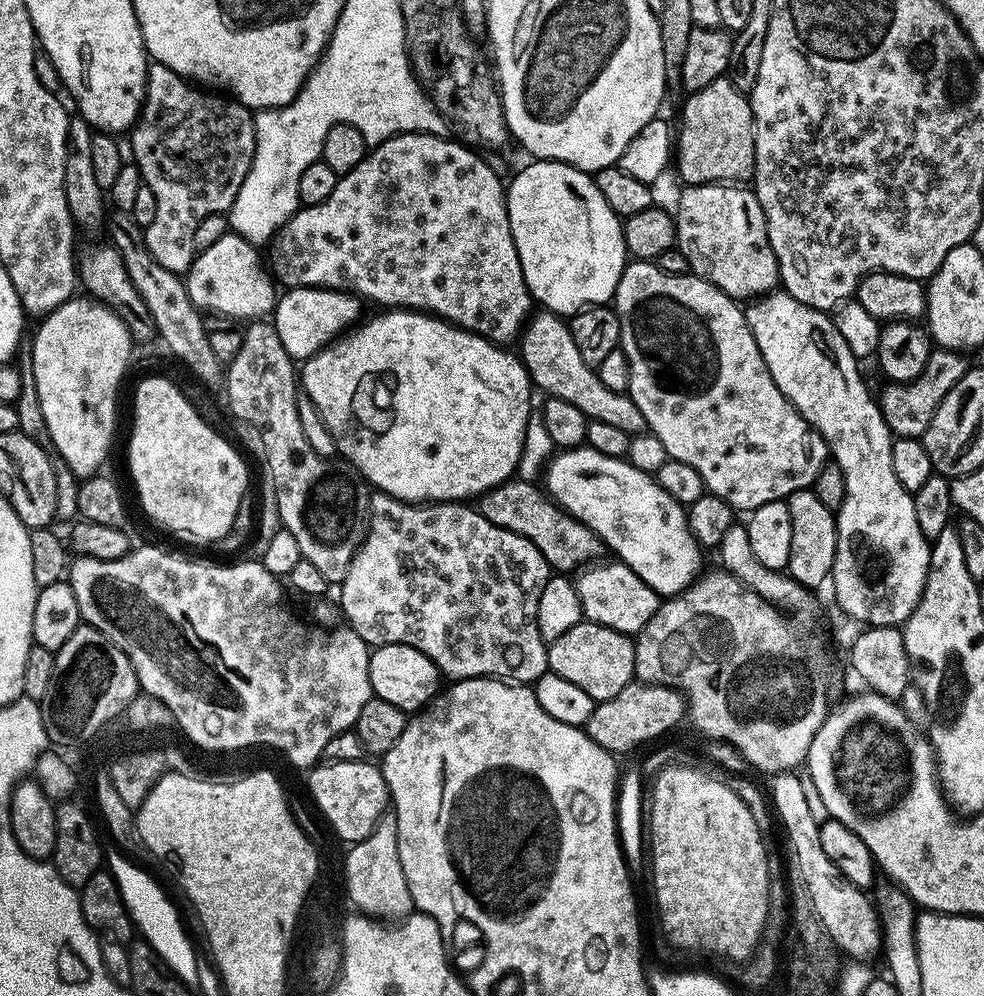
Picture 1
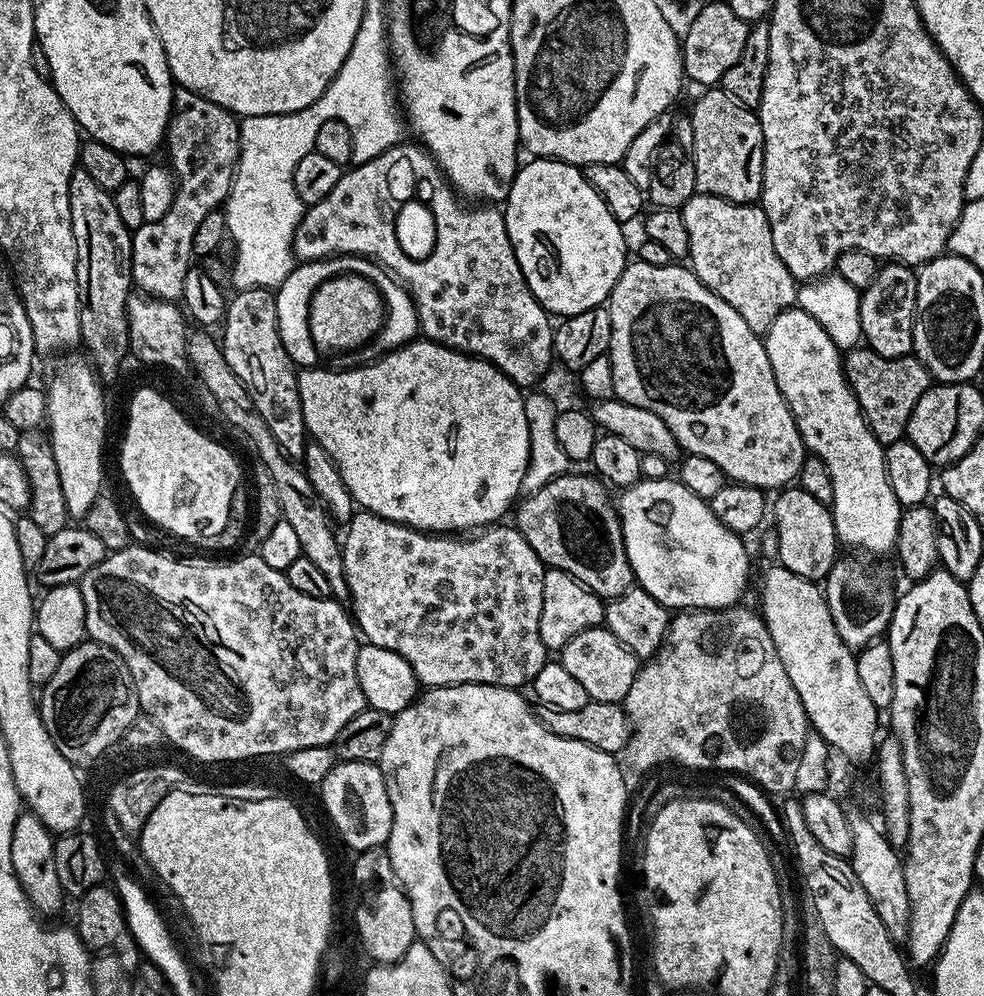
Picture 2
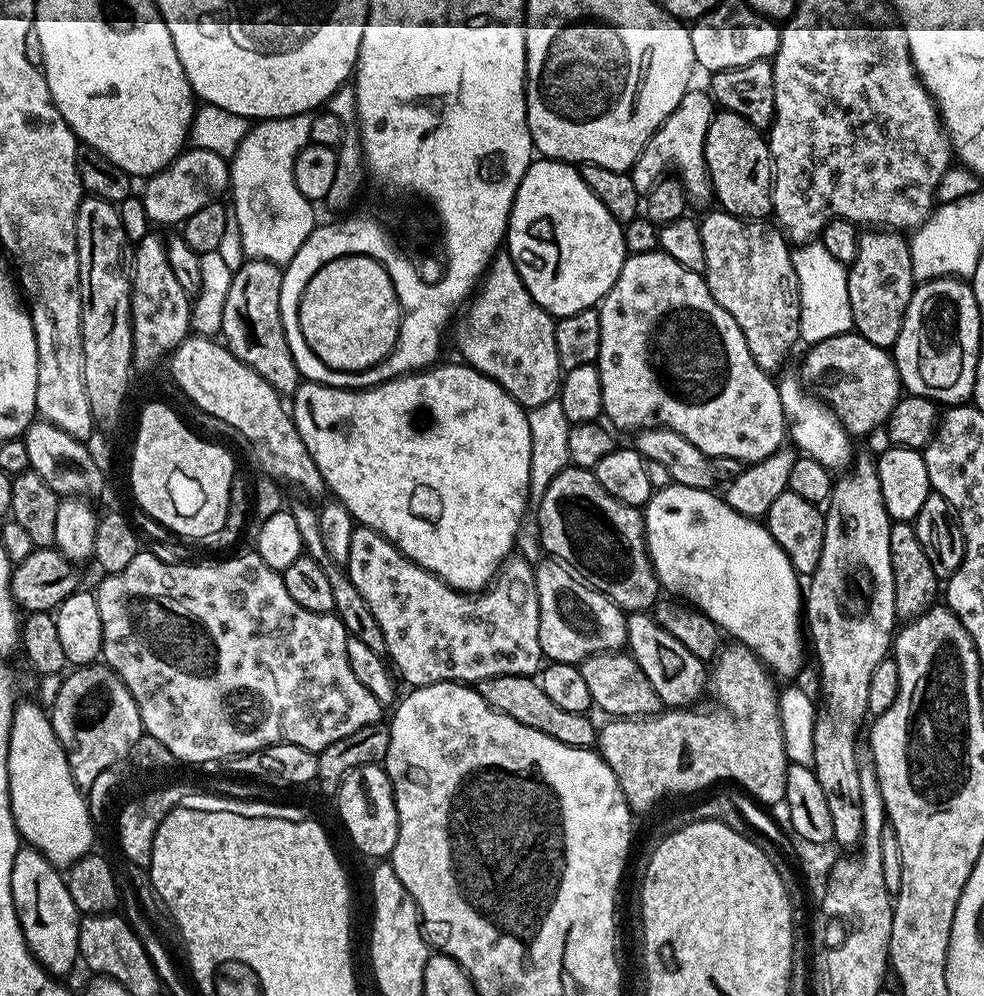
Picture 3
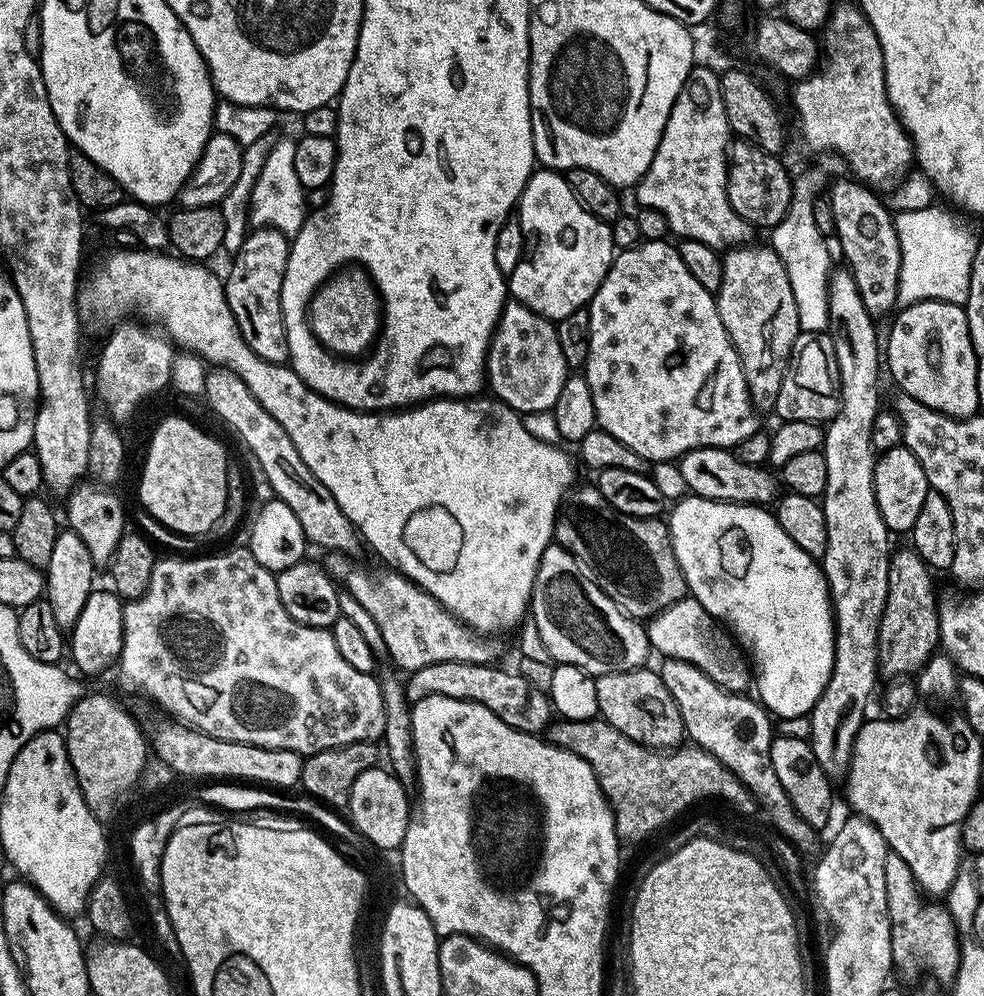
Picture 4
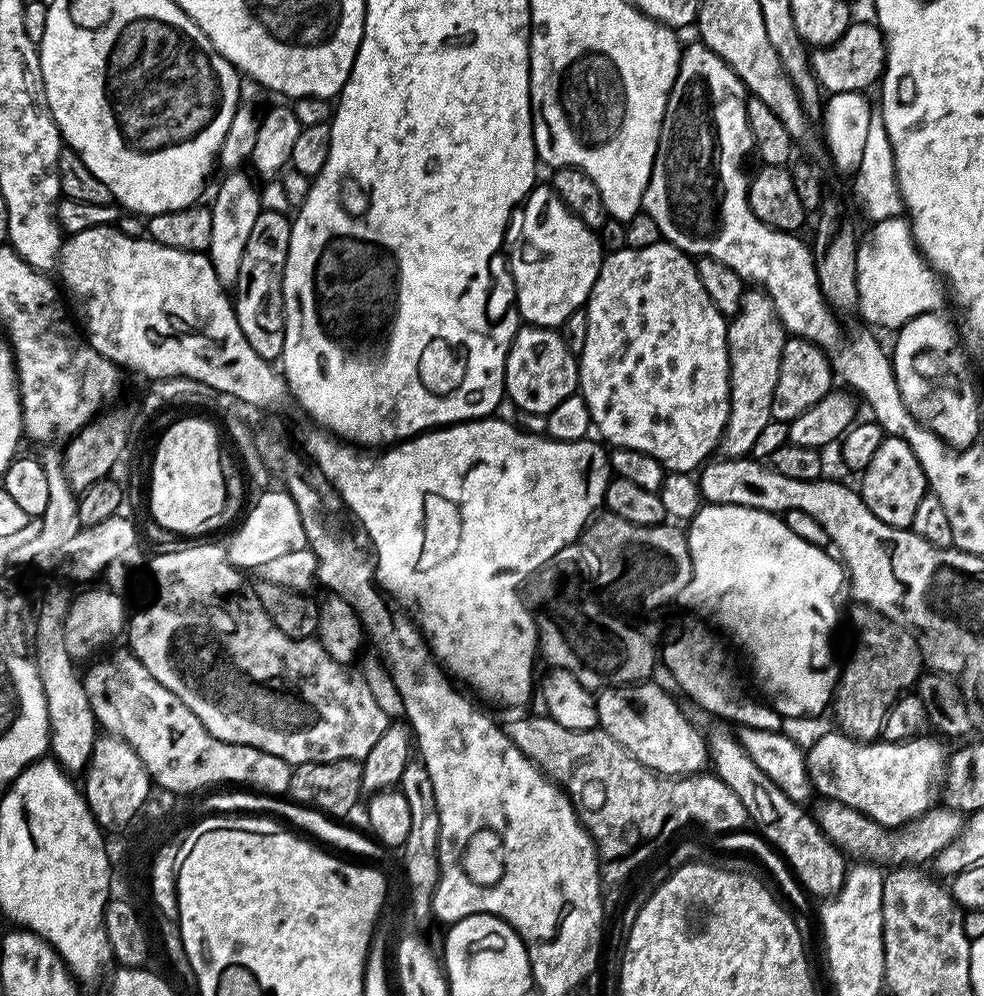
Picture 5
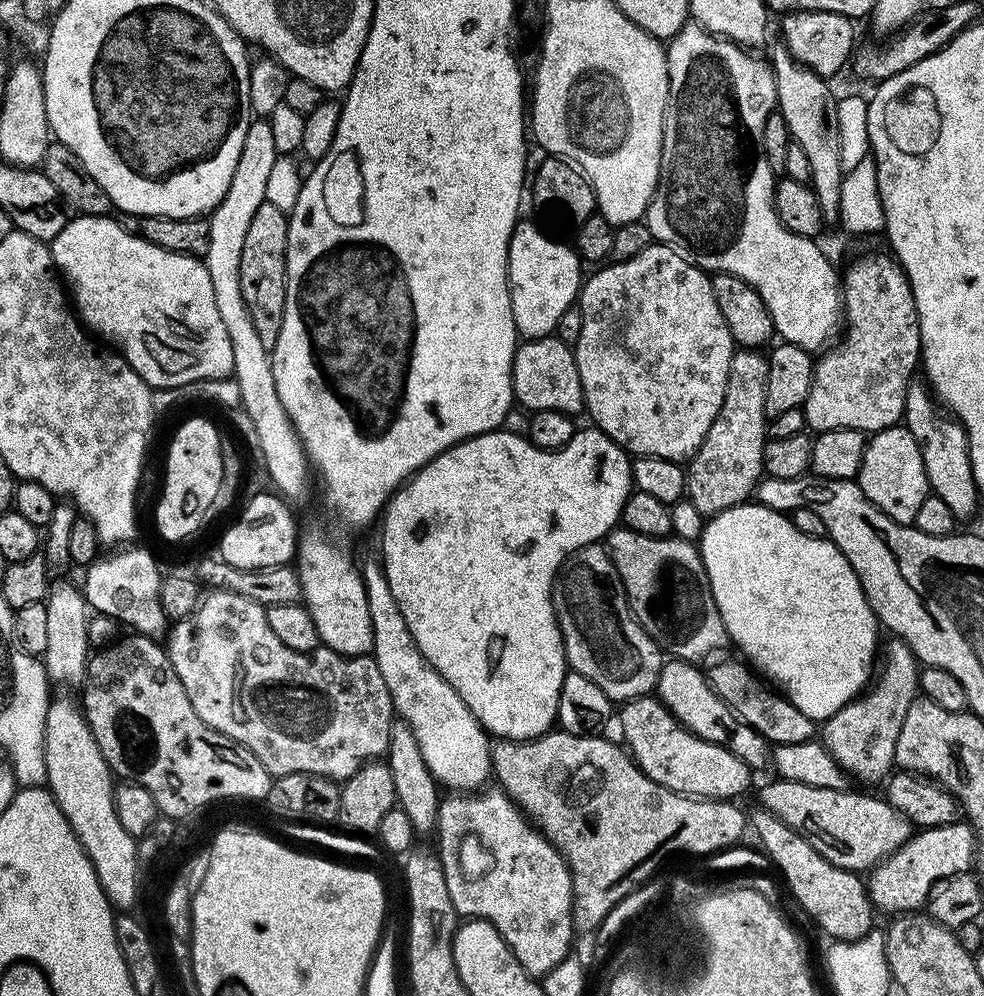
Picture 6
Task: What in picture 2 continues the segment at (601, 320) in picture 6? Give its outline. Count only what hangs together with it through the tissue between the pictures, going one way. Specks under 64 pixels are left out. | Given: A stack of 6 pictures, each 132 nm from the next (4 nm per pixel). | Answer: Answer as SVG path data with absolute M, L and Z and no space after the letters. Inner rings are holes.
M637 259L635 262L625 263L622 274L614 286L614 290L608 295L606 307L610 314L610 346L607 356L610 358L610 366L614 366L614 390L615 399L626 402L630 406L642 406L642 410L650 410L670 426L676 441L680 443L681 449L688 454L702 454L702 458L710 458L717 466L722 466L725 477L729 481L765 490L783 490L799 477L802 470L802 462L806 455L804 440L800 437L800 431L796 425L796 419L784 400L784 395L778 390L778 382L774 378L774 370L770 366L770 358L764 349L764 341L750 326L746 326L734 310L726 302L722 302L712 293L698 277L692 273L691 267L681 266L673 262L666 266L650 266L646 262Z

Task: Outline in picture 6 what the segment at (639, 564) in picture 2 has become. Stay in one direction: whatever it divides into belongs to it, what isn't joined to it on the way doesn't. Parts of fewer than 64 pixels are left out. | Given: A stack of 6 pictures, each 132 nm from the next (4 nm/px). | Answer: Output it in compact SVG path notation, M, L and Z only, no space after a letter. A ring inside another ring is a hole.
M745 502L711 517L705 523L704 532L700 535L698 541L698 547L700 556L704 560L704 569L708 575L708 581L712 587L714 602L718 602L718 610L722 614L722 622L728 631L729 641L733 645L736 643L749 656L747 659L783 695L787 696L791 704L798 706L798 710L802 710L802 714L806 714L817 722L829 720L838 710L842 710L842 706L846 706L851 700L857 699L869 687L870 681L874 676L874 665L878 660L878 645L881 643L880 632L882 633L882 628L877 621L874 610L870 606L870 602L866 598L866 594L862 590L862 586L858 582L858 574L854 574L850 562L846 562L842 550L838 550L836 544L827 538L802 534L802 530L798 530L792 525L791 519L783 512L776 512L773 508L767 508L766 505L759 502Z

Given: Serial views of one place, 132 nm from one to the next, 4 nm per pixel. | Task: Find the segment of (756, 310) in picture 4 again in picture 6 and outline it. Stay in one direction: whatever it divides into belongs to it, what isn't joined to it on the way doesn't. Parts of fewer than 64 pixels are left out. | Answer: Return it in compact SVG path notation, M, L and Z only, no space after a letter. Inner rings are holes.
M740 348L733 351L730 358L730 374L726 382L726 398L722 398L722 410L718 410L718 418L714 418L714 426L706 430L706 438L702 446L686 464L687 499L691 500L694 506L698 506L698 510L705 518L711 518L745 503L755 493L756 485L765 475L766 417L764 411L766 410L767 373L768 357L763 351L755 348Z

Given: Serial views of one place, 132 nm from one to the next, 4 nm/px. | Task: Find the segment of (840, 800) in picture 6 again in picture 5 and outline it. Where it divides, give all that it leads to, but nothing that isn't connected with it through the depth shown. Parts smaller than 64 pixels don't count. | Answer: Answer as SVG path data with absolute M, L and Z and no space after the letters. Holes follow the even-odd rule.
M821 799L819 803L816 812L814 811L814 819L826 834L826 838L849 857L856 856L852 858L860 862L871 862L877 866L923 865L923 860L931 861L942 850L946 850L946 846L950 846L950 842L954 842L954 838L958 838L963 832L966 823L965 817L953 808L933 806L916 820L903 824L897 830L883 828L866 814L837 800Z

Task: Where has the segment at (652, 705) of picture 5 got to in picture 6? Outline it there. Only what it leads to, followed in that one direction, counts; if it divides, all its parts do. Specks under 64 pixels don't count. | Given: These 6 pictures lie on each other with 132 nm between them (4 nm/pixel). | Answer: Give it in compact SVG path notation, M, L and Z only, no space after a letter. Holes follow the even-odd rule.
M655 695L640 696L637 700L627 701L619 709L618 724L620 732L624 735L623 743L637 766L646 773L654 782L666 786L671 792L680 792L684 796L695 796L702 800L731 800L735 801L752 784L754 769L742 758L730 754L722 746L714 742L706 742L695 736L688 728L683 728L679 722L672 719L670 710Z

